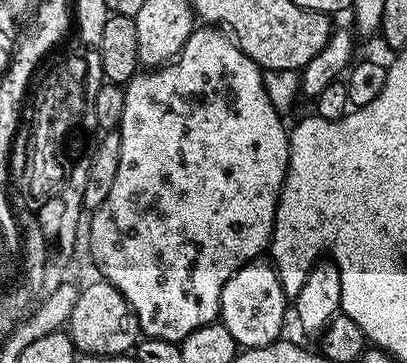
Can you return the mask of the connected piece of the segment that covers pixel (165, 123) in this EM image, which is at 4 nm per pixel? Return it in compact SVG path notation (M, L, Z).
M199 27L189 35L185 47L179 52L178 57L170 65L162 66L150 71L140 71L127 82L123 94L125 95L125 115L118 127L121 139L121 159L117 163L117 176L113 178L113 187L105 203L97 207L90 214L91 230L86 230L85 241L91 244L91 257L99 268L98 276L109 282L133 307L139 320L139 331L143 337L165 339L166 341L184 341L197 327L212 324L219 316L221 291L225 283L235 274L240 267L256 260L259 253L268 248L271 243L271 232L275 230L275 208L279 205L279 192L283 189L283 180L287 174L289 163L289 136L288 126L283 126L284 118L277 112L269 95L266 94L265 84L262 82L264 70L259 64L222 28Z

